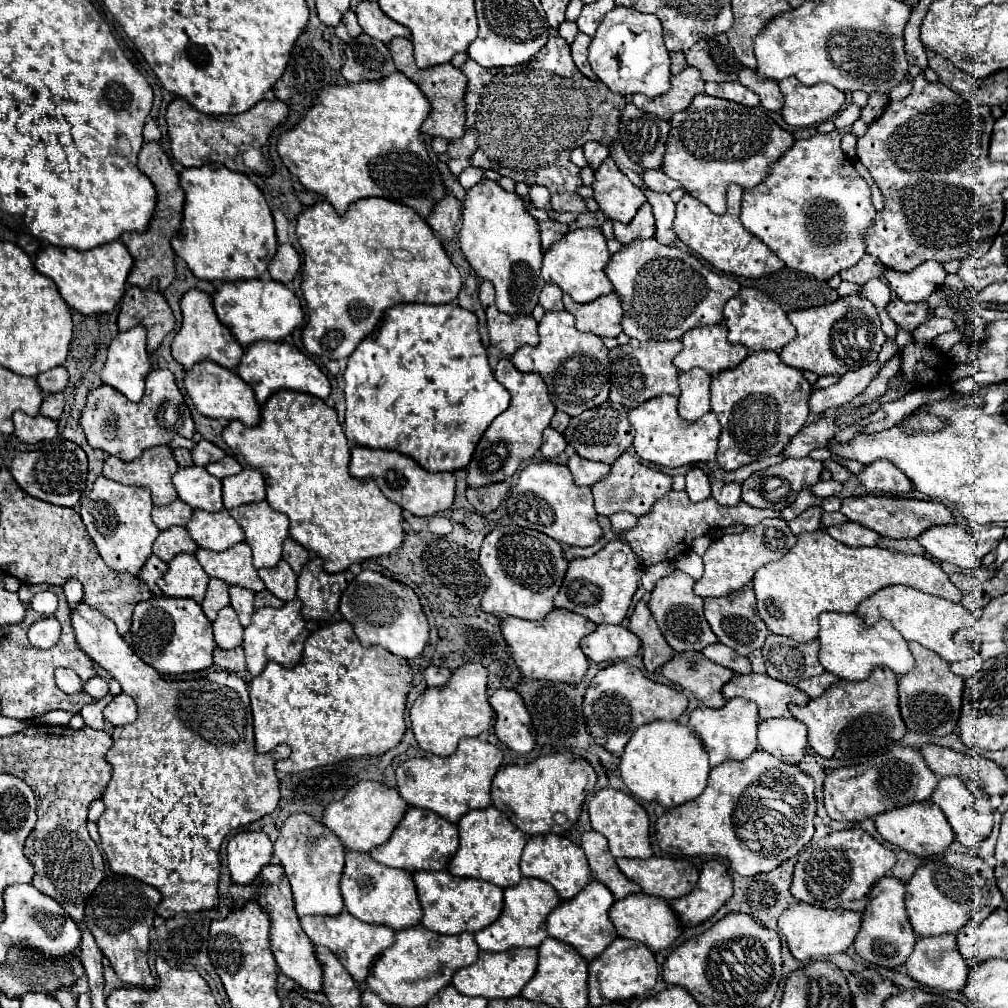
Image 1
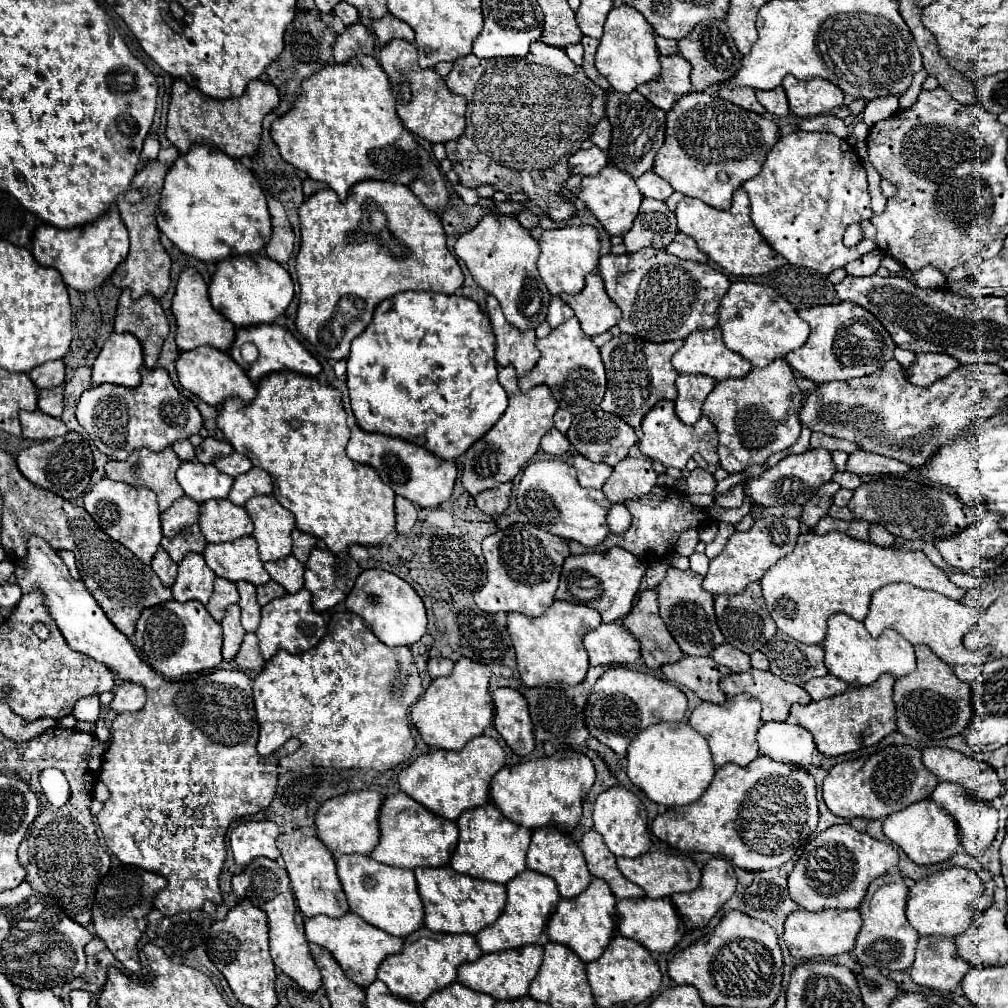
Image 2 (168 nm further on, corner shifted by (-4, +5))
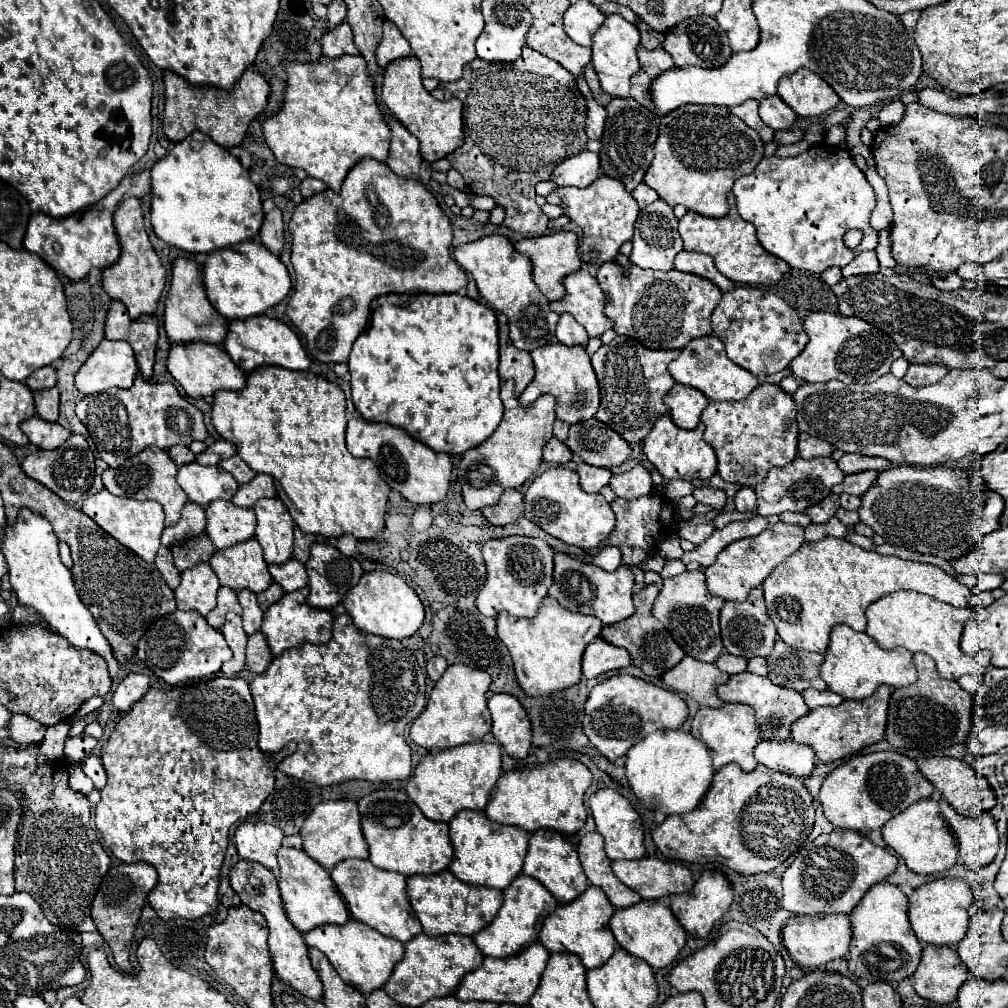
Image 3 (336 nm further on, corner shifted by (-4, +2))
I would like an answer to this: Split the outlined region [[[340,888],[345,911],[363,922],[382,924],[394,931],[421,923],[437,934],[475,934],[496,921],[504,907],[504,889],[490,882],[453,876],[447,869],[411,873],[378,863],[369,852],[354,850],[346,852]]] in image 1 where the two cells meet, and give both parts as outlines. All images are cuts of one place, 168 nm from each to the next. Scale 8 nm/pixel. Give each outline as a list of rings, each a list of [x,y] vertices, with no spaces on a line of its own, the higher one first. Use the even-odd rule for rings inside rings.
[[[347,850],[340,888],[345,911],[363,922],[382,924],[395,931],[416,926],[422,921],[423,910],[416,891],[413,873],[400,868],[384,866],[376,862],[369,852]]]
[[[447,869],[442,871],[421,870],[413,873],[416,891],[423,910],[422,926],[437,934],[453,935],[462,932],[478,933],[496,921],[504,907],[504,889],[479,879],[453,876]]]

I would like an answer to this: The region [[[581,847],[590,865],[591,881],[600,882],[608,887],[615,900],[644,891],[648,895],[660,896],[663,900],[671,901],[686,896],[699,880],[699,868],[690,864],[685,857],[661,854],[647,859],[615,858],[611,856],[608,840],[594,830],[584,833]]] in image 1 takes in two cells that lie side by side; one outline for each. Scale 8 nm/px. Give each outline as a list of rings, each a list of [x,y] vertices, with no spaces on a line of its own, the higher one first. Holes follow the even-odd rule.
[[[594,830],[585,832],[581,839],[581,847],[590,865],[591,881],[608,887],[615,900],[642,891],[639,884],[622,874],[616,865],[615,856],[611,856],[608,840],[602,834]]]
[[[661,854],[647,859],[618,857],[615,860],[622,874],[632,882],[639,884],[642,891],[648,895],[660,896],[666,901],[686,896],[686,893],[690,893],[699,880],[699,868],[690,864],[691,862],[685,857]]]

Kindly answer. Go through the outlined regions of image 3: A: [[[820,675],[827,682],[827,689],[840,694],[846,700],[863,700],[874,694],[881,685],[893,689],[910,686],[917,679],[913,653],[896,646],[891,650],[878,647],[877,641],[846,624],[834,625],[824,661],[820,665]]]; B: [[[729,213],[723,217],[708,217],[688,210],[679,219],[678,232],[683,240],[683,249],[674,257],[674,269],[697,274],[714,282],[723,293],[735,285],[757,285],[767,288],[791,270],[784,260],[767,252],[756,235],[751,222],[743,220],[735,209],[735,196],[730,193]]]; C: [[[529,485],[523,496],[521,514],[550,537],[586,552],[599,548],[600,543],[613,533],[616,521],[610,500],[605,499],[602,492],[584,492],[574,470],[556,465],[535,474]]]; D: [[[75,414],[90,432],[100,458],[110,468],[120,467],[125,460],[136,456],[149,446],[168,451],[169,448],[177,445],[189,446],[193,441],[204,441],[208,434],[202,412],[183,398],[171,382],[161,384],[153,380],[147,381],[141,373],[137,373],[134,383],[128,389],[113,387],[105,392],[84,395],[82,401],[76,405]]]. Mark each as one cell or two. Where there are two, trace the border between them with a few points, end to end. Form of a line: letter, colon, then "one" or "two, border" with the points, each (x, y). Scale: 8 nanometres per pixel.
A: one
B: two, border (683, 249), (706, 253), (713, 260), (714, 265), (736, 283)
C: one
D: one

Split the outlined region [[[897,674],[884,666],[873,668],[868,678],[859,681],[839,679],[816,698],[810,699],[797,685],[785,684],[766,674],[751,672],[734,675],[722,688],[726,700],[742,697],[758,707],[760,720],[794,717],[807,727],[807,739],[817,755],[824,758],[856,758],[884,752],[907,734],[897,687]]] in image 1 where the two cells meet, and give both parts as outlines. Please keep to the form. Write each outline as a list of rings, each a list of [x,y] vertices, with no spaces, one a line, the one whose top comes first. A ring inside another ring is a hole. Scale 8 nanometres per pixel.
[[[878,666],[864,680],[839,679],[805,706],[791,703],[790,713],[806,724],[809,747],[817,755],[828,759],[876,755],[898,743],[909,731],[899,708],[897,681],[893,670]]]
[[[751,672],[746,675],[734,675],[722,688],[726,700],[742,697],[751,700],[758,707],[760,720],[769,718],[792,717],[789,705],[805,706],[810,701],[806,692],[797,685],[785,684],[766,674]]]

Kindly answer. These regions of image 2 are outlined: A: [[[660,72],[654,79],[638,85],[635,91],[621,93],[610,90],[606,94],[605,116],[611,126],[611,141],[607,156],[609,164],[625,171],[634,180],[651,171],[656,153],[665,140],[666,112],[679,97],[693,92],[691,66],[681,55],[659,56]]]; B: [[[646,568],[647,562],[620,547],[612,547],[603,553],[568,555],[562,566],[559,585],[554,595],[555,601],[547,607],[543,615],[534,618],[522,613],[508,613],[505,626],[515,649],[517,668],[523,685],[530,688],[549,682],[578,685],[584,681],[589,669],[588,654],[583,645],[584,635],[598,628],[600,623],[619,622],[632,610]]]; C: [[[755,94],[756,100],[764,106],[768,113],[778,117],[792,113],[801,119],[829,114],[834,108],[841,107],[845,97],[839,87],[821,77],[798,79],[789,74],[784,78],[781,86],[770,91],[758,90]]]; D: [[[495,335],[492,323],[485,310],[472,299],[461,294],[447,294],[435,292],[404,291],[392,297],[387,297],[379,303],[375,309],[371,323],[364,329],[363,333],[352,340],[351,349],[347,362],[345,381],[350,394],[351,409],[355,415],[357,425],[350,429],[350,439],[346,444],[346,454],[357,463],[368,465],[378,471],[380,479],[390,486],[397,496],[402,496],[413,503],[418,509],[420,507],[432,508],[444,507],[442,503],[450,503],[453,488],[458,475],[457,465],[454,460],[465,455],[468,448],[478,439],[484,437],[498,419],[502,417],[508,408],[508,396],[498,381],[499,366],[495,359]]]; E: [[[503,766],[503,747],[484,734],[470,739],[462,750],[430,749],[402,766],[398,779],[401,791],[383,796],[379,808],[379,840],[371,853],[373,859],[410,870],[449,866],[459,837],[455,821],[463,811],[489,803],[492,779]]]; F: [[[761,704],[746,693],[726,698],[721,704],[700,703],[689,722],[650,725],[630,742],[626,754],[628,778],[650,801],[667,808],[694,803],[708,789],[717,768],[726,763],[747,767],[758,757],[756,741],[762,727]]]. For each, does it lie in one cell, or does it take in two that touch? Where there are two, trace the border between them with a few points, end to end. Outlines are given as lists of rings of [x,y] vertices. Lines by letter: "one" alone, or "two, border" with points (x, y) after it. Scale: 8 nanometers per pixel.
A: two, border (635, 90), (650, 101), (665, 112)
B: two, border (555, 600), (567, 600), (590, 606), (598, 613), (602, 622)
C: two, border (781, 85), (787, 99), (791, 112)
D: two, border (357, 423), (370, 432), (403, 438), (441, 458), (453, 460)
E: two, border (401, 791), (435, 814), (454, 821)
F: two, border (689, 722), (706, 741), (712, 762), (717, 767)

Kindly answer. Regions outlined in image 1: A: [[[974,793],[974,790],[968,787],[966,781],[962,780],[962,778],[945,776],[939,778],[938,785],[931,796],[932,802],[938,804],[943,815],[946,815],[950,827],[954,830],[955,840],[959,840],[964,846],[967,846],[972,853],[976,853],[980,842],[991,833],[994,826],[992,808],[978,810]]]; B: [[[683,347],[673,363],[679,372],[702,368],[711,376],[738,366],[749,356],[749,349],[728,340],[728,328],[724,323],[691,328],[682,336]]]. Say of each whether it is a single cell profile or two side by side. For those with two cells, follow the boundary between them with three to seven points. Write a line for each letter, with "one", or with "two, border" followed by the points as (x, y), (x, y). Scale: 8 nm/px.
A: one
B: one

